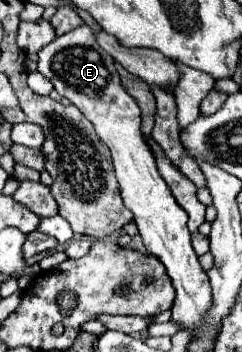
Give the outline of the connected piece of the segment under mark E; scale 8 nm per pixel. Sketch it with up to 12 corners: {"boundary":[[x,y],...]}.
{"boundary":[[81,25],[39,73],[109,147],[123,203],[195,335],[211,305],[185,209],[161,181],[141,109]]}

